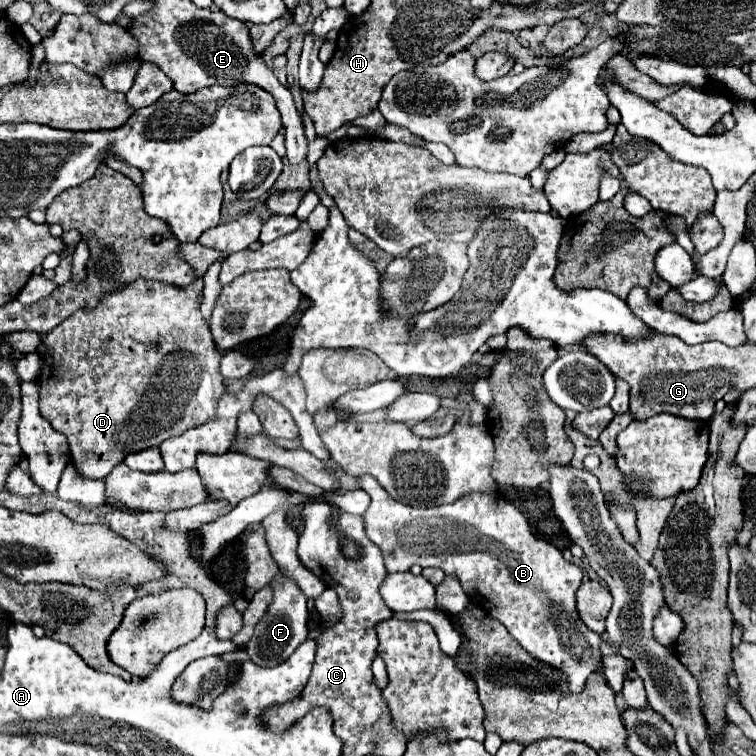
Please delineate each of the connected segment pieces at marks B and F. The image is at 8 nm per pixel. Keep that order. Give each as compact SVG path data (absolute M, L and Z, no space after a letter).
M361 476L357 480L359 486L371 496L371 506L363 516L365 530L369 540L381 548L387 572L407 572L413 564L419 564L423 568L441 568L447 576L457 578L469 600L499 620L531 656L563 670L569 678L569 688L573 694L583 690L589 674L601 672L601 636L581 622L581 616L575 608L575 594L583 578L581 568L563 560L561 552L553 544L535 538L525 516L499 492L469 492L465 498L457 498L457 502L451 504L411 508L391 498L373 476Z
M281 572L275 576L273 582L273 604L269 606L269 610L265 612L265 616L259 620L253 638L247 644L247 654L249 660L257 666L277 666L279 662L285 662L295 648L305 642L309 628L307 628L307 598L299 592L299 588L295 586L295 582L291 582L289 578L285 578Z

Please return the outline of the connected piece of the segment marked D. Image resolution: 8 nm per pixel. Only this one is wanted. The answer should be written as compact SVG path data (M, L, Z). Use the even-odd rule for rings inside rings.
M137 280L133 284L129 284L127 288L123 288L121 292L113 292L111 296L107 296L97 308L93 310L77 310L75 314L71 314L67 320L63 320L57 328L53 328L49 334L45 334L45 346L49 348L47 354L41 356L43 364L41 364L41 372L37 378L39 384L39 414L49 420L49 424L65 434L67 442L69 442L69 450L71 450L71 460L75 460L77 470L87 476L87 478L105 478L115 464L123 462L123 458L129 452L137 452L137 450L145 450L145 448L153 448L159 446L163 440L173 438L185 430L189 430L189 426L201 426L205 422L209 422L209 418L213 418L215 410L217 410L217 398L221 398L221 394L225 394L225 384L223 378L219 374L219 352L215 350L215 342L211 336L209 326L205 324L201 312L199 312L199 302L197 296L201 292L203 282L195 282L187 288L175 288L169 286L165 282L155 282L155 280Z

